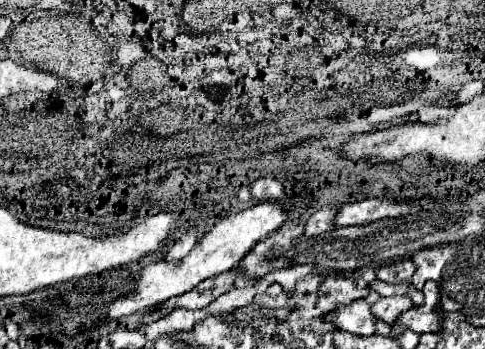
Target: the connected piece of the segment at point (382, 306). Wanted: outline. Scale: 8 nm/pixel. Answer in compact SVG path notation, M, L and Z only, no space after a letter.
M389 296L389 298L379 298L375 304L373 304L373 312L379 320L387 322L393 326L393 322L403 314L407 312L411 306L415 306L411 302L409 296Z

